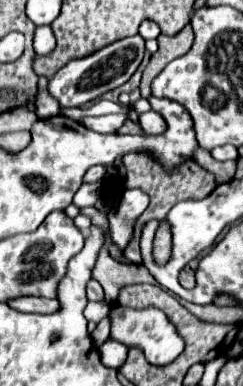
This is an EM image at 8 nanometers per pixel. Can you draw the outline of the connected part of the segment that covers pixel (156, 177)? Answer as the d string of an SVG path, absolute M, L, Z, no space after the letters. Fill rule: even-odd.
M130 152L130 154L124 156L124 166L128 170L126 180L122 180L124 188L140 188L142 192L146 192L150 196L148 210L140 216L140 222L135 223L132 246L127 246L124 251L124 256L127 259L133 263L141 264L140 236L141 228L144 228L144 224L148 220L164 218L170 212L170 208L174 204L178 204L180 200L200 200L200 198L206 198L216 188L216 182L214 182L214 176L208 170L200 168L194 160L186 160L176 170L168 170L166 172L164 166L160 162L156 162L156 158L152 154L148 154L148 152Z

